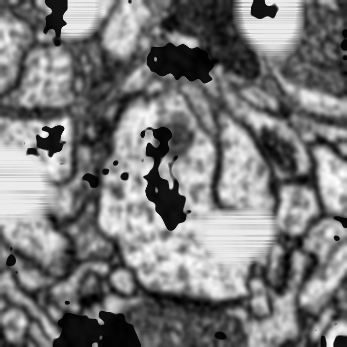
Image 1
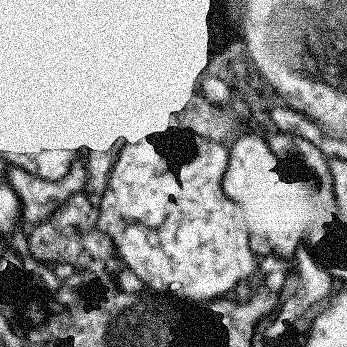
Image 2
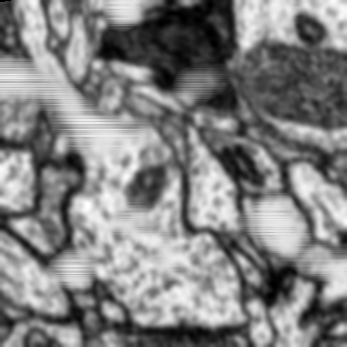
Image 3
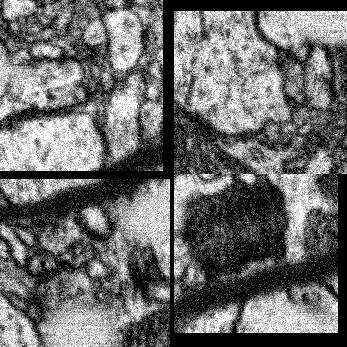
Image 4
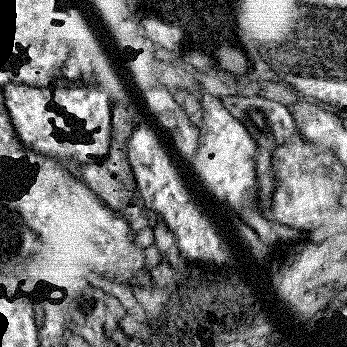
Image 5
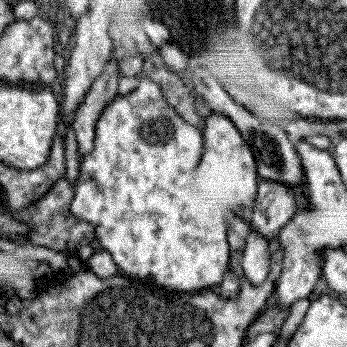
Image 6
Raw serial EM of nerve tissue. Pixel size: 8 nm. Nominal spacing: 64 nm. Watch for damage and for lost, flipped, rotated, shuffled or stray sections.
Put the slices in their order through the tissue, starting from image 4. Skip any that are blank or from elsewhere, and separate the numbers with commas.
4, 2, 6, 1, 3, 5

